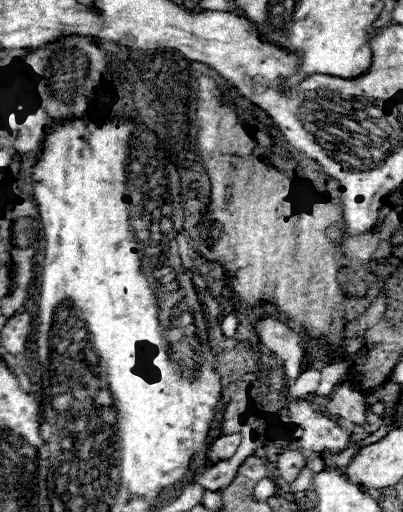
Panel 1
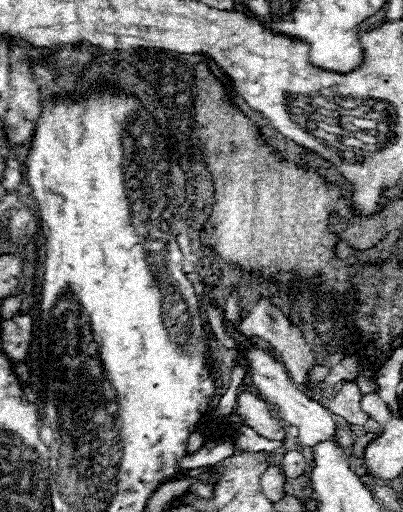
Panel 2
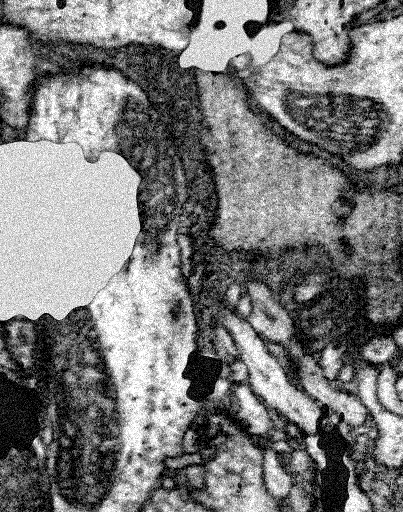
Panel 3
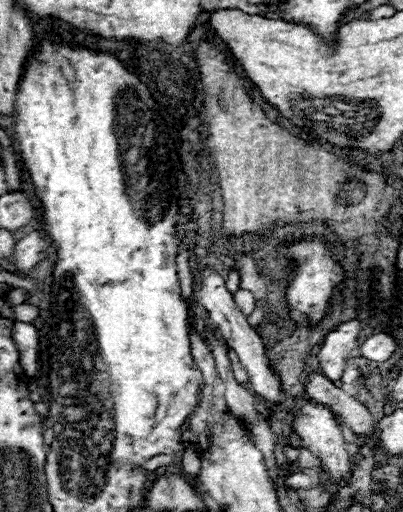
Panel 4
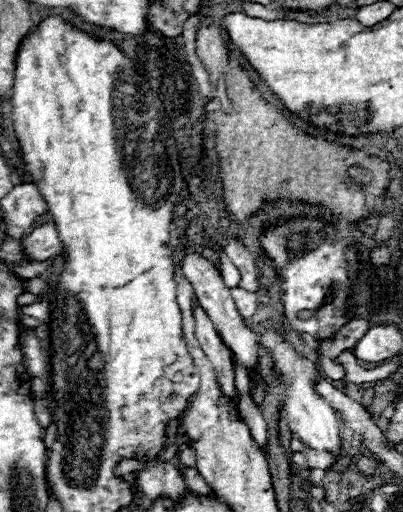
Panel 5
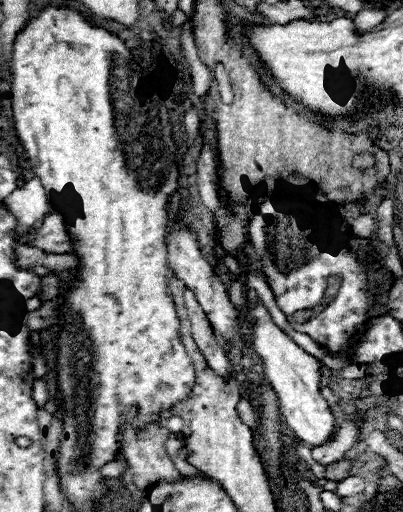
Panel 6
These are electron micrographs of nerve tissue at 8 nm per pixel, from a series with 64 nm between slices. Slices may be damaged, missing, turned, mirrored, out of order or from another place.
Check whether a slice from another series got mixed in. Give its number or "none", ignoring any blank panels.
none

